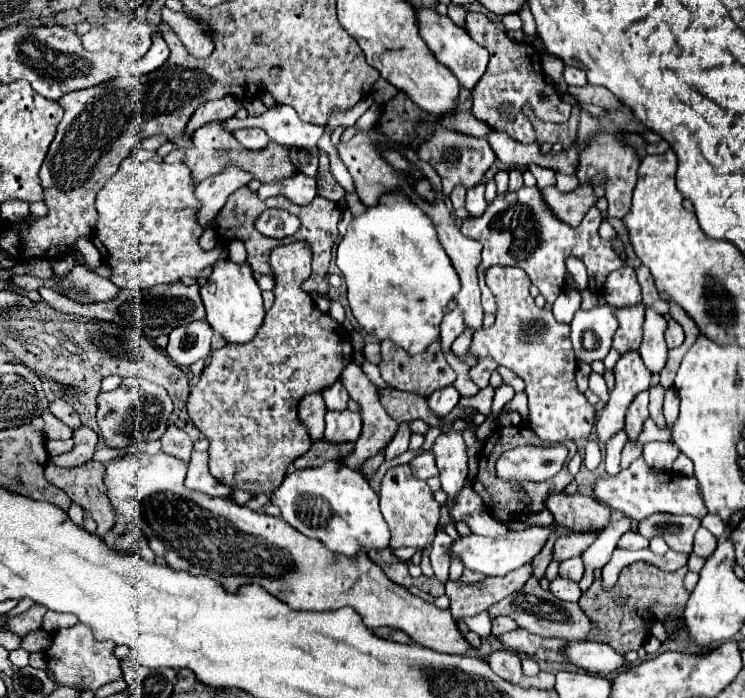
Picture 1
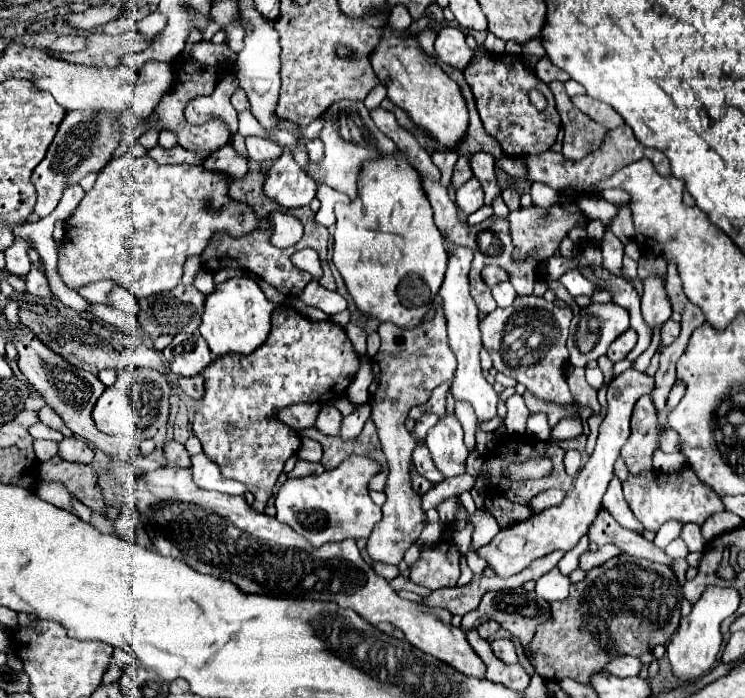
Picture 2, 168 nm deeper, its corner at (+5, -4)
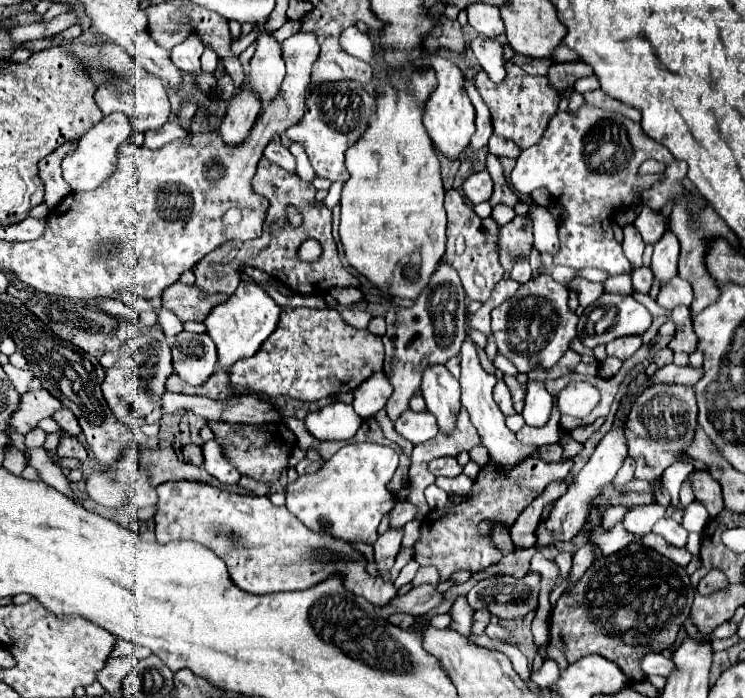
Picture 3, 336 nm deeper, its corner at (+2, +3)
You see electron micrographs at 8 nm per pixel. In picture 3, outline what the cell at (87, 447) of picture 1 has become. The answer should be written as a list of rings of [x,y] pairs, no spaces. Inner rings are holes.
[[[69,436],[61,440],[57,454],[59,454],[59,458],[77,458],[81,462],[87,458],[87,450],[81,446],[81,442],[75,438],[69,438]]]

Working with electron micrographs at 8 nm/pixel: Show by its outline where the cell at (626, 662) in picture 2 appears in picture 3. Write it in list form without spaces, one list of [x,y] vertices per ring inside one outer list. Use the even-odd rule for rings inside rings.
[[[647,654],[643,660],[641,660],[641,668],[643,672],[649,676],[649,674],[659,674],[659,676],[667,676],[671,674],[671,670],[675,670],[675,662],[671,662],[671,658],[665,658],[663,654]]]

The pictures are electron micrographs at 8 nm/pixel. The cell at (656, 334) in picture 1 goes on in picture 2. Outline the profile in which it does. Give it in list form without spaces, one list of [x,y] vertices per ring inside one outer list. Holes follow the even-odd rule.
[[[650,277],[644,281],[644,295],[642,295],[642,317],[646,325],[656,331],[660,325],[664,325],[672,315],[664,283],[656,277]]]

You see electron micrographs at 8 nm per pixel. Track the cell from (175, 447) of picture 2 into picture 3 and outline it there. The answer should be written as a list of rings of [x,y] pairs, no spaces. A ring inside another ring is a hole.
[[[187,444],[183,450],[183,460],[189,462],[189,464],[195,464],[195,466],[201,466],[203,464],[203,452],[201,452],[201,446],[195,446],[195,444]]]

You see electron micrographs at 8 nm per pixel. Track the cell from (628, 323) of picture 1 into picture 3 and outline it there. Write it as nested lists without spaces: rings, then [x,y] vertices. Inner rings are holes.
[[[627,336],[627,338],[619,338],[615,342],[607,344],[607,354],[615,356],[619,360],[627,360],[629,356],[633,356],[641,346],[641,336]]]

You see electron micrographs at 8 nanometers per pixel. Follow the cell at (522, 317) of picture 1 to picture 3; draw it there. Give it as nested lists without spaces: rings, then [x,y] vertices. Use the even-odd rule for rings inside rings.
[[[539,274],[527,284],[521,284],[515,298],[509,298],[491,312],[491,330],[499,352],[509,358],[519,372],[529,372],[535,366],[551,368],[569,350],[569,342],[577,336],[579,318],[567,306],[569,292],[549,274]]]

